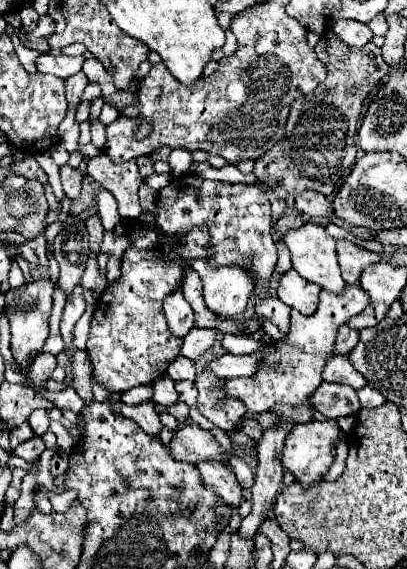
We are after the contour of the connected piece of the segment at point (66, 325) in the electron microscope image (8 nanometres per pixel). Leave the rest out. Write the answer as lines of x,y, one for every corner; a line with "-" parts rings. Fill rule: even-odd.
81,286
75,288
75,292
67,298
67,304
65,304
65,310
63,310
63,318
61,318
61,338
65,342
65,350
71,348
75,324
77,324
77,320
81,318
83,310
85,310
85,300
83,300
81,292
83,292

